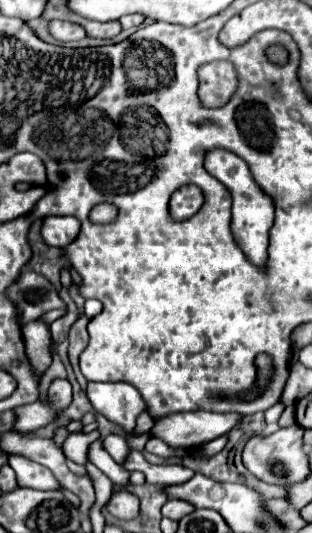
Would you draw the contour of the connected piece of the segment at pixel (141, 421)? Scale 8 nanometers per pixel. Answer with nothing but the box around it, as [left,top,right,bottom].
[132,414,154,436]

